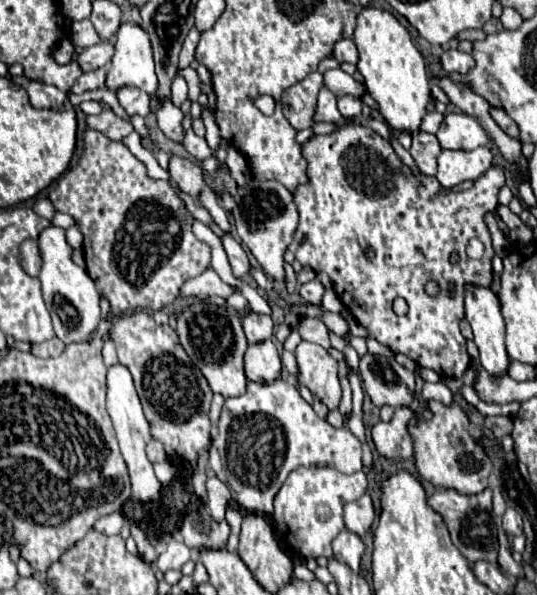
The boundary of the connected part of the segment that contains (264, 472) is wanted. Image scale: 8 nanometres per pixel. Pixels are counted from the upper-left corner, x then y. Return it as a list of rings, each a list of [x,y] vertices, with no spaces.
[[[281,378],[273,384],[247,384],[247,392],[243,396],[225,400],[225,406],[221,410],[221,418],[217,424],[217,436],[213,438],[213,446],[217,448],[223,472],[225,472],[225,484],[231,490],[233,502],[249,512],[259,516],[271,516],[273,512],[273,498],[283,486],[285,478],[299,466],[333,466],[343,474],[353,474],[363,468],[361,464],[361,442],[349,428],[333,428],[327,420],[321,420],[315,410],[301,398],[299,390]]]

